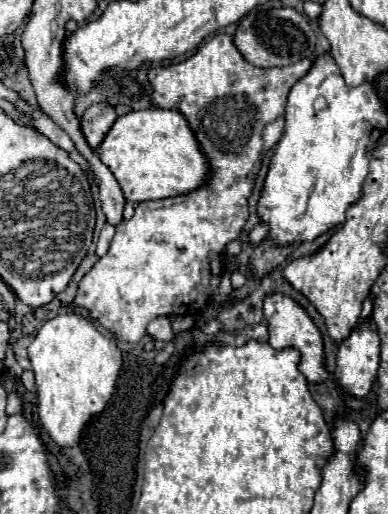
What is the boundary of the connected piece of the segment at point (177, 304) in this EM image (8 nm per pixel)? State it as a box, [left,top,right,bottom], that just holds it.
[72,35,312,343]

